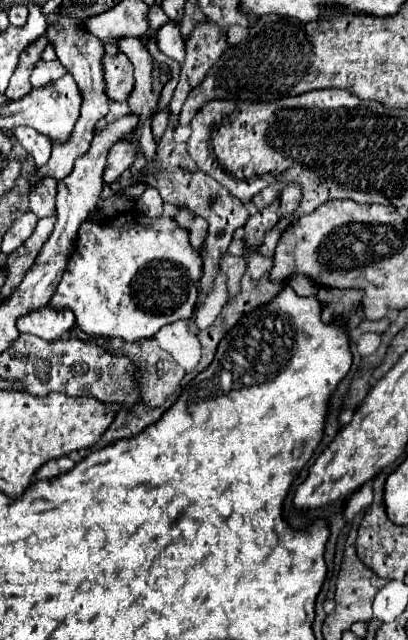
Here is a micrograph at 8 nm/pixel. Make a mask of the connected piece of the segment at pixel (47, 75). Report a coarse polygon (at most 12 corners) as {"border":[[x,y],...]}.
{"border":[[39,61],[31,73],[31,85],[41,87],[65,75],[59,61]]}

